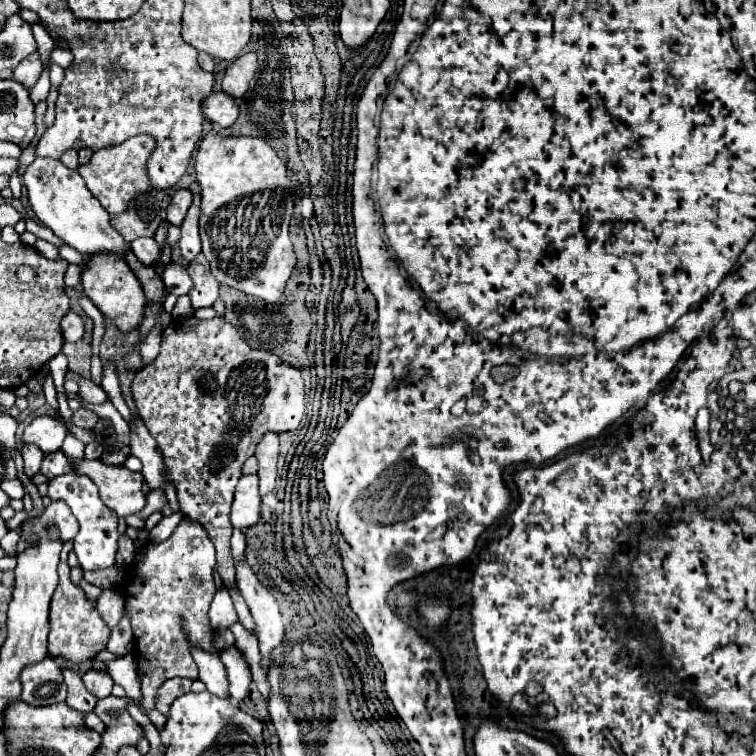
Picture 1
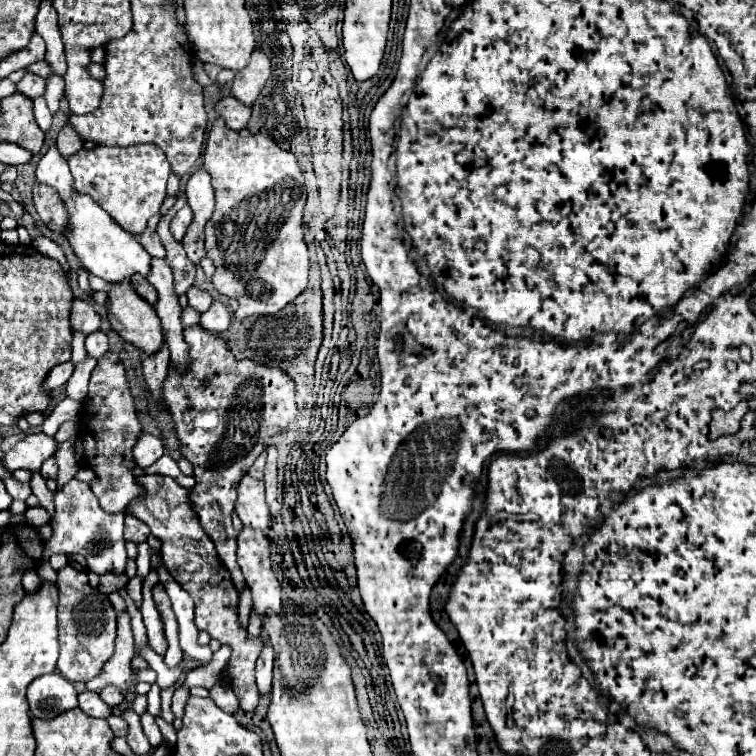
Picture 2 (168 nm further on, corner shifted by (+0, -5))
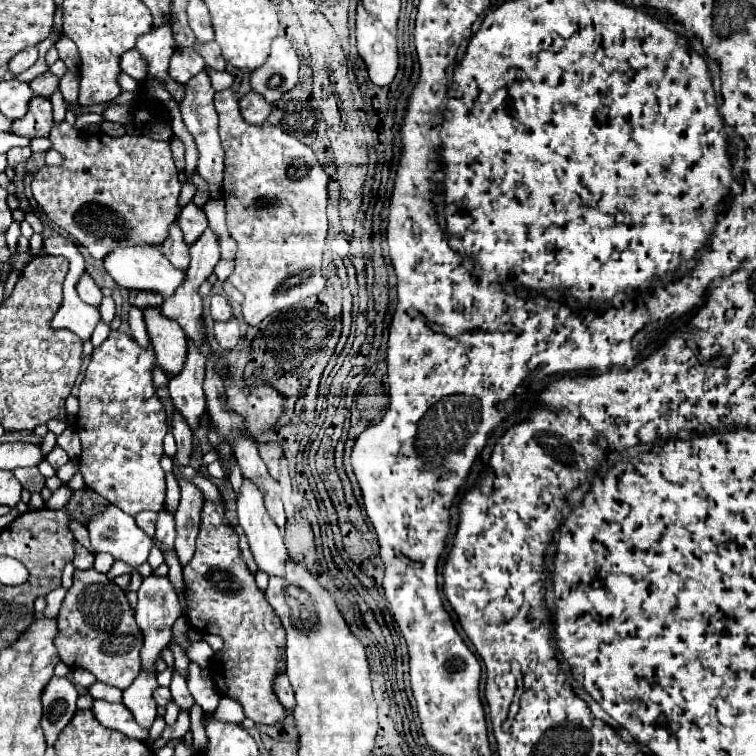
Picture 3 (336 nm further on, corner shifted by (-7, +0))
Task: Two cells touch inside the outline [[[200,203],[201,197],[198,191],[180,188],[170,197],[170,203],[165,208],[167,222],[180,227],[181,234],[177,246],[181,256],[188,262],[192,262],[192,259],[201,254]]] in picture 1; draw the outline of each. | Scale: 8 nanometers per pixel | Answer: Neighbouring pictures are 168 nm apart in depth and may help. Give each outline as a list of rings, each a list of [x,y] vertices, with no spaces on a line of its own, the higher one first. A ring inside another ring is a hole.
[[[180,188],[175,191],[174,196],[170,197],[170,203],[165,208],[166,219],[171,225],[180,226],[192,205],[194,190]]]
[[[198,191],[193,193],[192,205],[180,225],[180,239],[177,246],[180,249],[181,256],[188,262],[201,254],[201,238],[199,235],[199,216],[200,216],[201,197]]]

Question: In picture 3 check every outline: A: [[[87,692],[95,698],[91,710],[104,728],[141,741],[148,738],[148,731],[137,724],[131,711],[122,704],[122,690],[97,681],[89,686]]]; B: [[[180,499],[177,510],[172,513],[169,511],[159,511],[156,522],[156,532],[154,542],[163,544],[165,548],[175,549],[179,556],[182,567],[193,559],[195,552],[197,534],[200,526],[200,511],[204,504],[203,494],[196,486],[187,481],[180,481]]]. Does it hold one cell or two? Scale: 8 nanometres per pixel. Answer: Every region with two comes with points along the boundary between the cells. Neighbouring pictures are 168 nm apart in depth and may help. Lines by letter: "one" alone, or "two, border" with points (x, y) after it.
A: two, border (95, 700), (102, 698), (112, 703), (121, 703)
B: two, border (174, 513), (174, 530), (174, 547)

